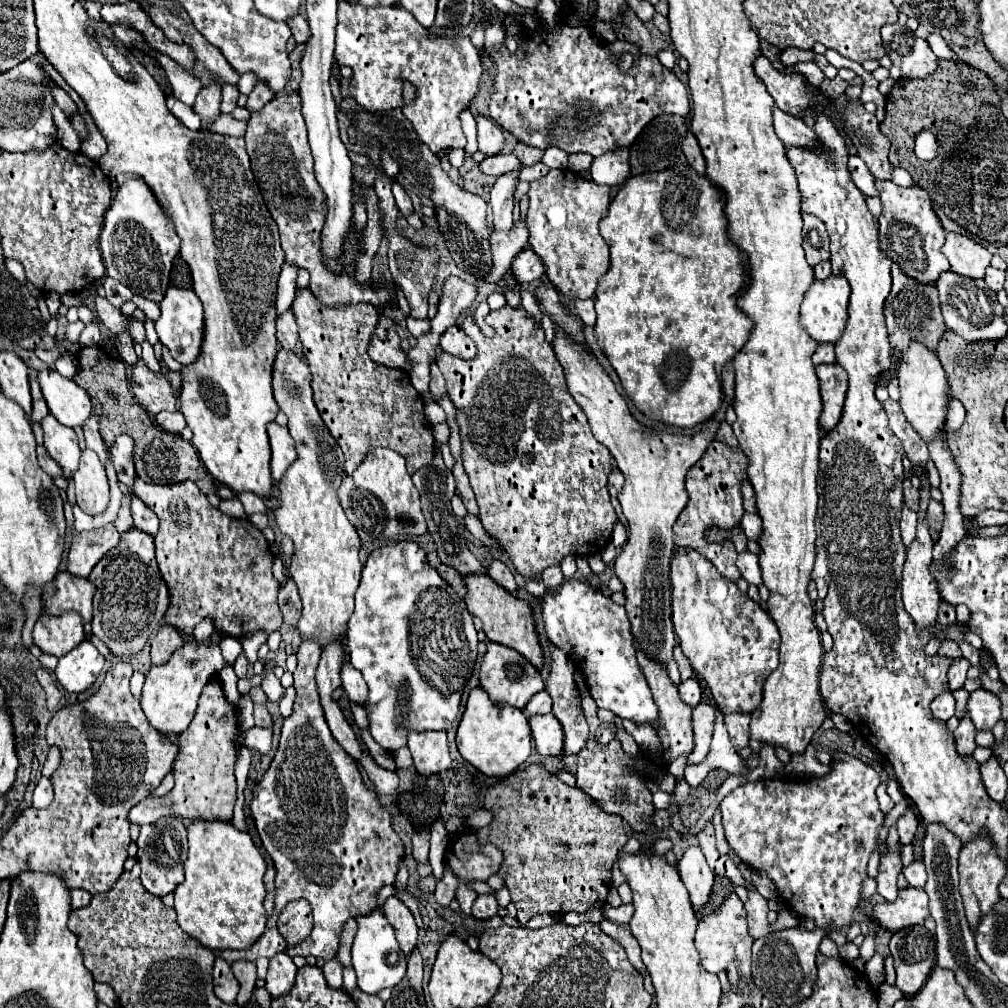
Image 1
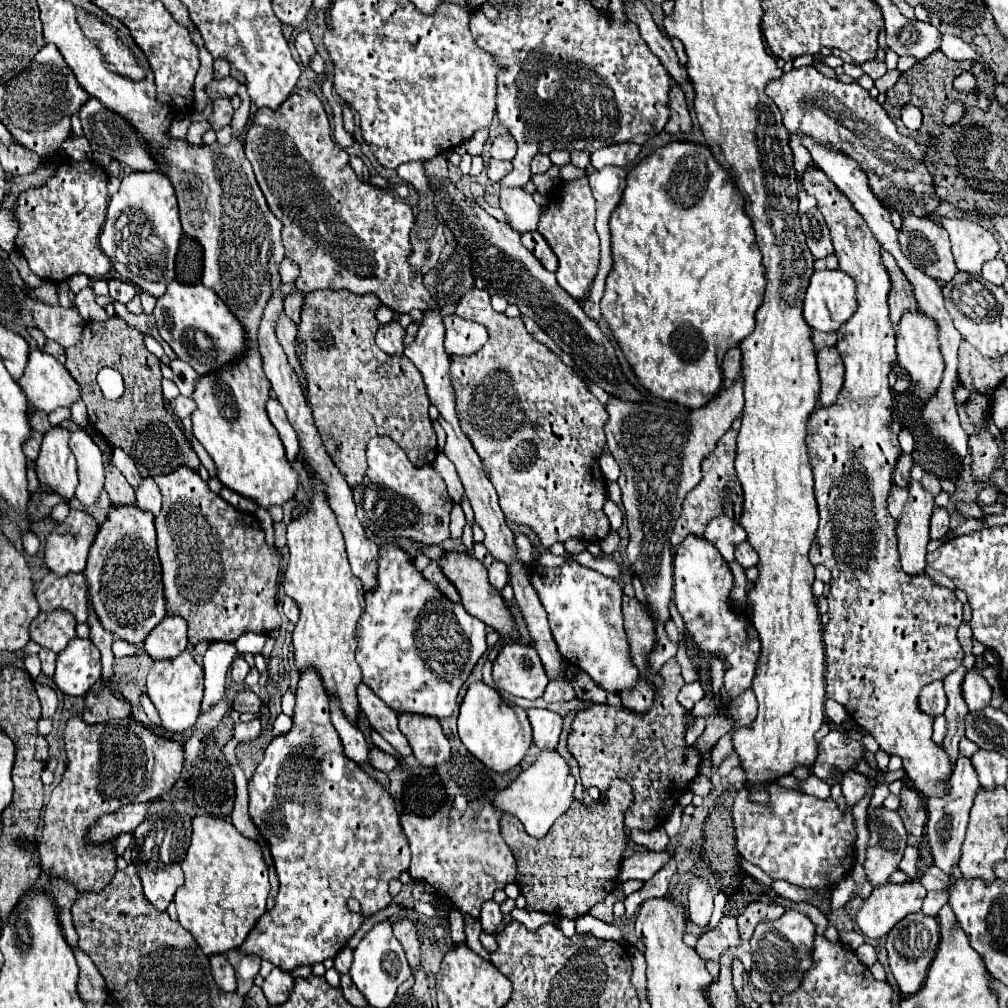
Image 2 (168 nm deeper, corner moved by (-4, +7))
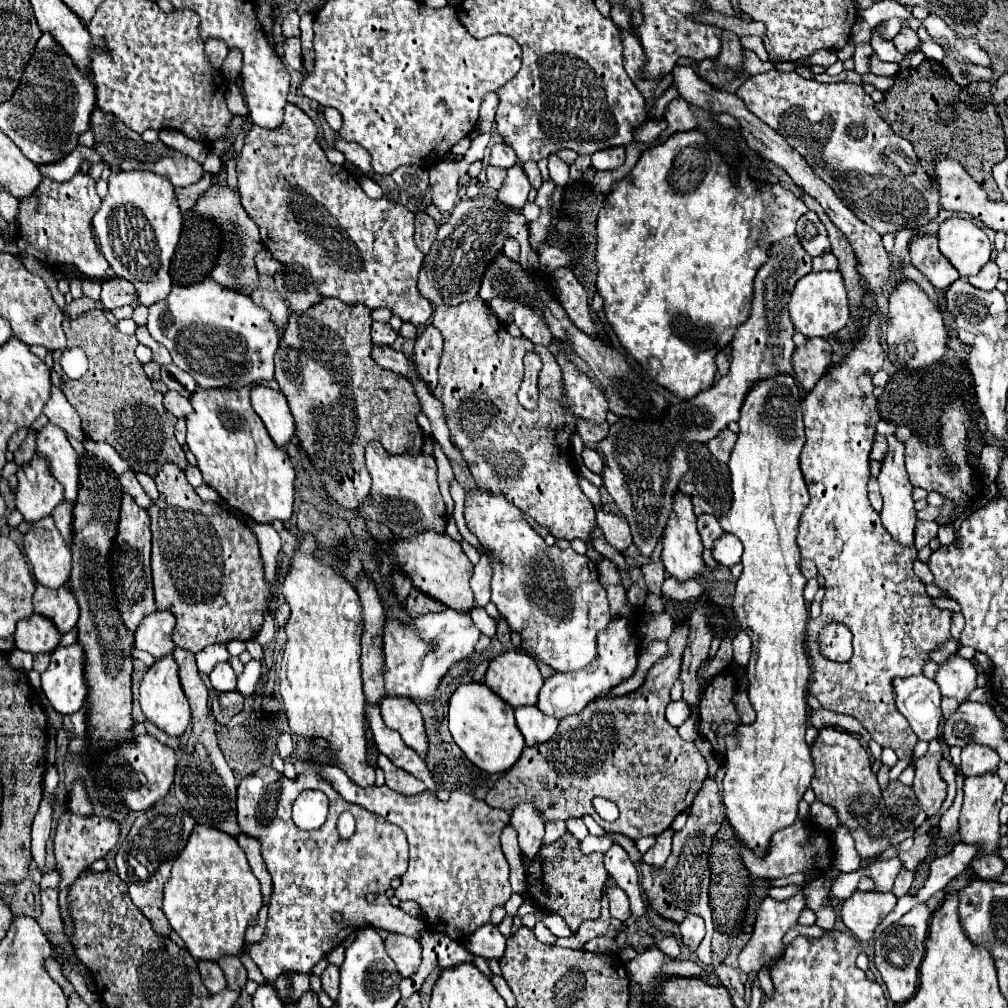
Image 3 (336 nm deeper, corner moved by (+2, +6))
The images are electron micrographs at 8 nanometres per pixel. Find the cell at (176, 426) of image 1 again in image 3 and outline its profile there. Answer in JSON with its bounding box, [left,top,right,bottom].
[164,392,194,418]

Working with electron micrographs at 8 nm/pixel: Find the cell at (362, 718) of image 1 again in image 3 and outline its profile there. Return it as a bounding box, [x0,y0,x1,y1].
[378,754,426,794]

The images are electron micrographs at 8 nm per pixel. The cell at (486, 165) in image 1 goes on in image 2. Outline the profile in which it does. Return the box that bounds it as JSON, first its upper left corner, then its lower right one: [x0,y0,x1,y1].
[488,159,512,183]

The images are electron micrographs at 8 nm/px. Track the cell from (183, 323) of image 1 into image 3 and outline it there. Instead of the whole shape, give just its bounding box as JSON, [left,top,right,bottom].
[148,278,282,388]

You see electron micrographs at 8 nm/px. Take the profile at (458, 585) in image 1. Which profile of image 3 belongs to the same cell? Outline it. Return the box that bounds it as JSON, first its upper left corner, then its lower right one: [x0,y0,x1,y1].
[406,588,446,616]

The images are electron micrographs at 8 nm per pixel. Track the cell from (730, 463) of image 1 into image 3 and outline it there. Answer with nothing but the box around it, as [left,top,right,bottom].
[708,428,736,464]

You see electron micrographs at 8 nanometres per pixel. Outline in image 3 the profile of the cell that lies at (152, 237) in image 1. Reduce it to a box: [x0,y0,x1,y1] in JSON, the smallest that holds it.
[94,172,182,306]

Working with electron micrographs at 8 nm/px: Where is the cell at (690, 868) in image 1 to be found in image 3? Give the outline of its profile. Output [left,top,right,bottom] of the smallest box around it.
[680,914,706,950]

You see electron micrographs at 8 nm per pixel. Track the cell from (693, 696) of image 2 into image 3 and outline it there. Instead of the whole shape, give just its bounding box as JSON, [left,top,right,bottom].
[666,700,690,726]

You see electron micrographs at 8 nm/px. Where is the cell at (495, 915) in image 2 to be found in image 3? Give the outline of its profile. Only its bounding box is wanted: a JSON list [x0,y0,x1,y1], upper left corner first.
[466,922,506,958]

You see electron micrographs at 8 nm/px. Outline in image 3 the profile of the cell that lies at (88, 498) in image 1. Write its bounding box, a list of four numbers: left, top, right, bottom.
[38,424,80,502]

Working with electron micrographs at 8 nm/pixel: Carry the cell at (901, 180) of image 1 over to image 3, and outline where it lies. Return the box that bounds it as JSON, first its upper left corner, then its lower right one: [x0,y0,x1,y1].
[938,218,992,276]

